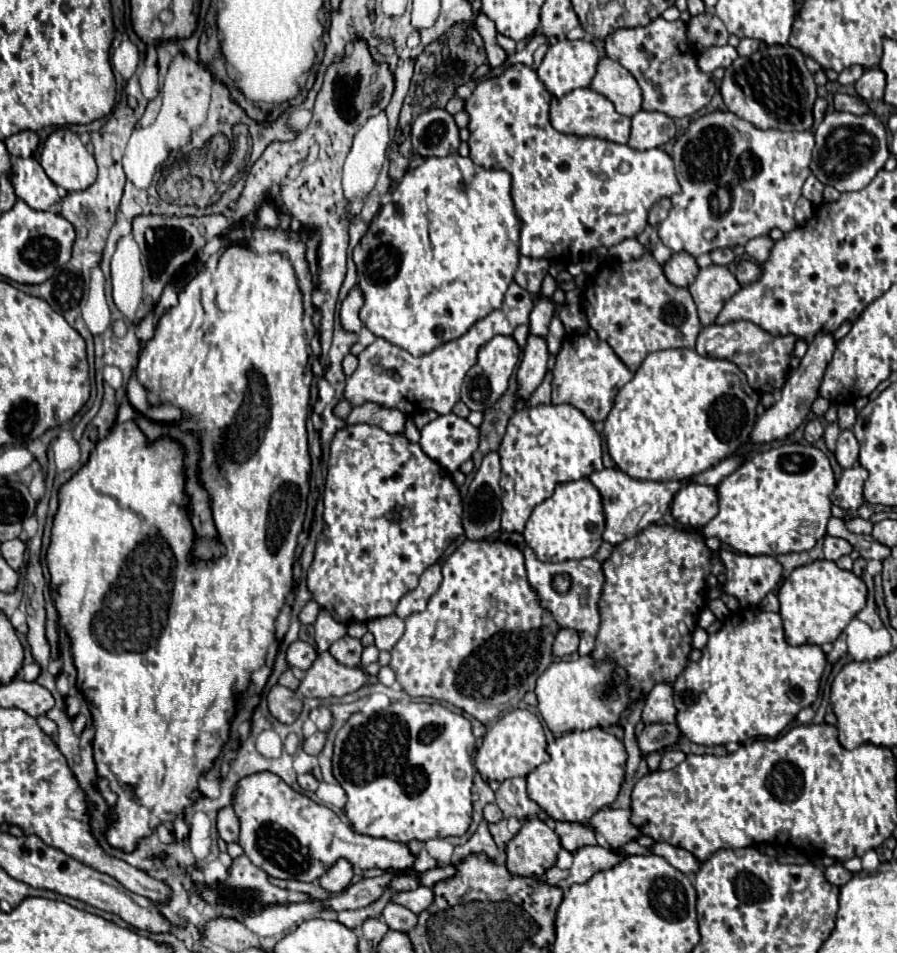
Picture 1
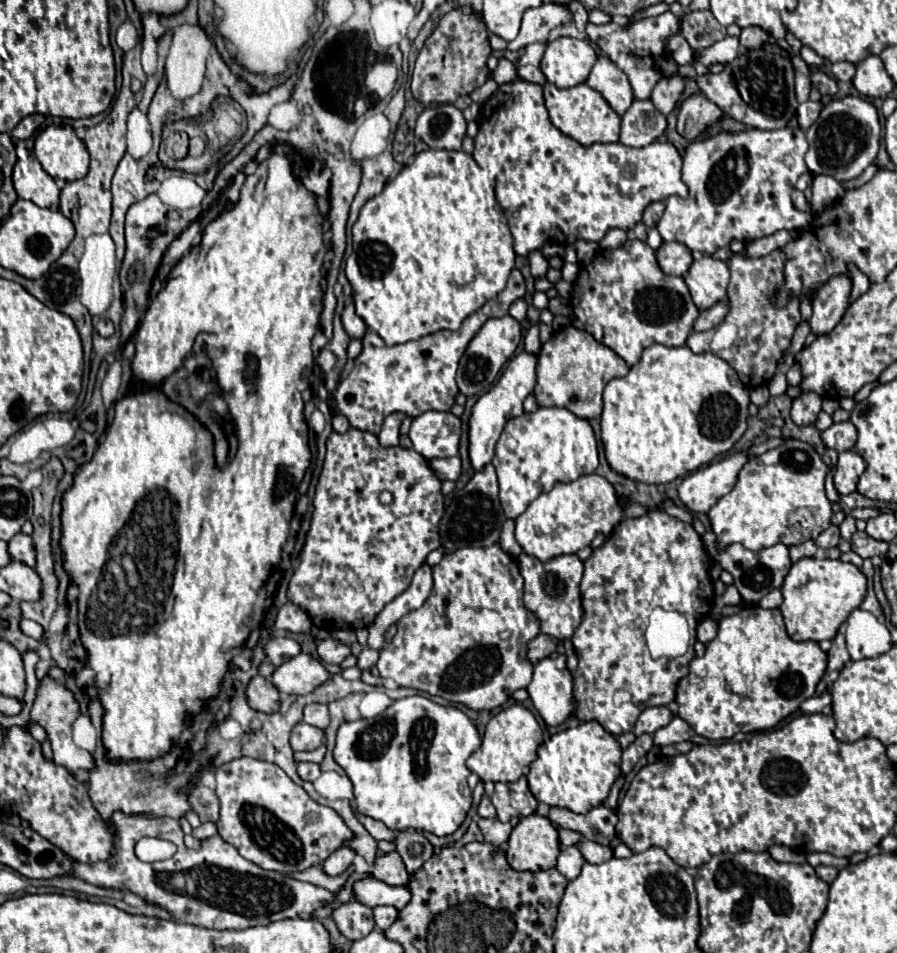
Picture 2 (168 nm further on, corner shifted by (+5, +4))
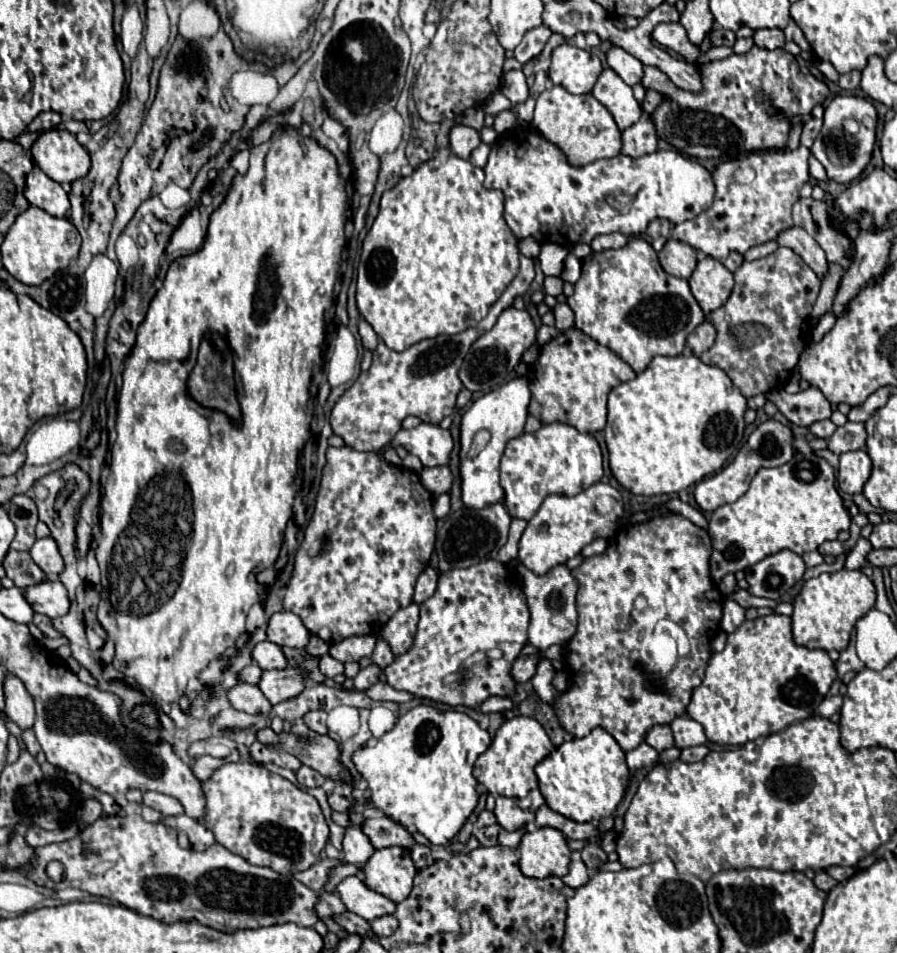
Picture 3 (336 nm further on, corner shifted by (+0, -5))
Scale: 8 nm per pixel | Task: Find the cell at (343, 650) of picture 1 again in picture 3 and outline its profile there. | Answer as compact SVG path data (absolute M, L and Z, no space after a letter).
M323 656L323 658L319 658L319 670L321 670L321 674L323 676L327 676L327 678L333 678L333 676L337 676L337 674L341 674L343 672L343 664L339 662L339 660L335 660L333 656Z

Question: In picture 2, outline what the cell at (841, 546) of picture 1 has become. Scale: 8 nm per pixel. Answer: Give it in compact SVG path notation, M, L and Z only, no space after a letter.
M830 525L826 531L822 531L822 533L818 535L816 545L822 547L822 549L830 549L830 547L838 547L840 539L842 539L842 537L840 537L838 527L836 527L836 525Z

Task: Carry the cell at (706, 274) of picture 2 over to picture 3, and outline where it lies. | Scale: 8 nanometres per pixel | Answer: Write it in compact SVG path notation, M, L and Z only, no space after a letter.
M705 256L697 262L689 286L703 312L709 314L727 302L733 290L733 274L719 260Z

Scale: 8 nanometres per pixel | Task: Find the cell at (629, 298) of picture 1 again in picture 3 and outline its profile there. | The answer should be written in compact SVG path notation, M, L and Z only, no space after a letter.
M629 238L619 250L603 250L587 256L583 260L581 278L575 284L575 294L567 298L567 304L575 312L575 326L621 356L635 372L643 372L655 356L683 354L687 336L705 320L701 306L691 294L689 282L667 274L657 260L657 252L643 238Z

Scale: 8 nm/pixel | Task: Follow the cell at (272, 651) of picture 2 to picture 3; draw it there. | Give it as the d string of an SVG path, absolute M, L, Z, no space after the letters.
M269 640L255 644L251 652L253 660L259 664L261 670L271 670L271 668L287 668L287 660L281 652L281 648Z

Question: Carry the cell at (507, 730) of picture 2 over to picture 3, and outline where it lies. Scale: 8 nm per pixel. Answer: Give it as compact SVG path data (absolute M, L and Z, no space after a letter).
M515 716L497 730L493 744L489 750L485 750L475 766L473 766L473 776L477 782L481 782L491 794L501 794L509 798L525 798L531 790L537 788L537 776L533 768L537 762L541 762L545 756L549 756L553 750L553 744L543 730L543 726L529 716Z

